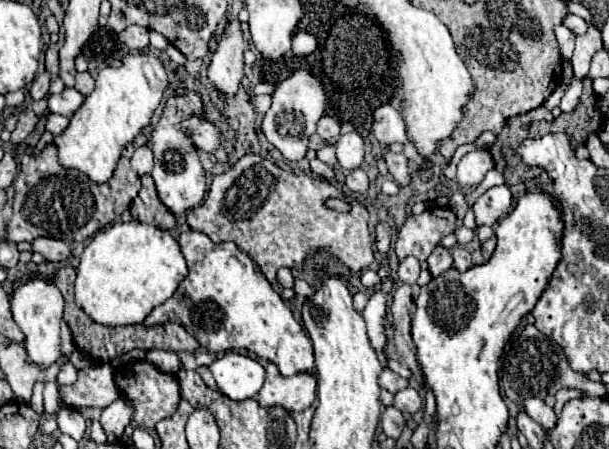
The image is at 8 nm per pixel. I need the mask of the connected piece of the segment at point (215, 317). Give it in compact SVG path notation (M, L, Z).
M188 230L178 238L188 264L188 276L174 296L154 308L144 326L176 322L210 352L242 352L244 348L256 356L274 362L284 376L296 372L314 374L314 348L302 326L294 320L282 298L274 292L260 266L242 252L234 242L214 244L204 232Z

